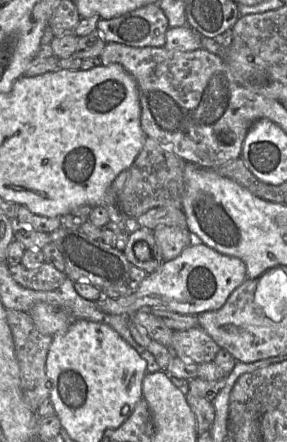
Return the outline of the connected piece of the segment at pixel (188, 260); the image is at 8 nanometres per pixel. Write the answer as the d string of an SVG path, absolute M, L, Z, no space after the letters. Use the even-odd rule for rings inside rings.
M204 243L194 244L173 260L165 261L156 272L148 274L132 294L118 299L101 297L96 303L108 314L126 317L141 308L150 307L199 315L223 307L232 292L246 279L246 265L241 259L222 254Z

